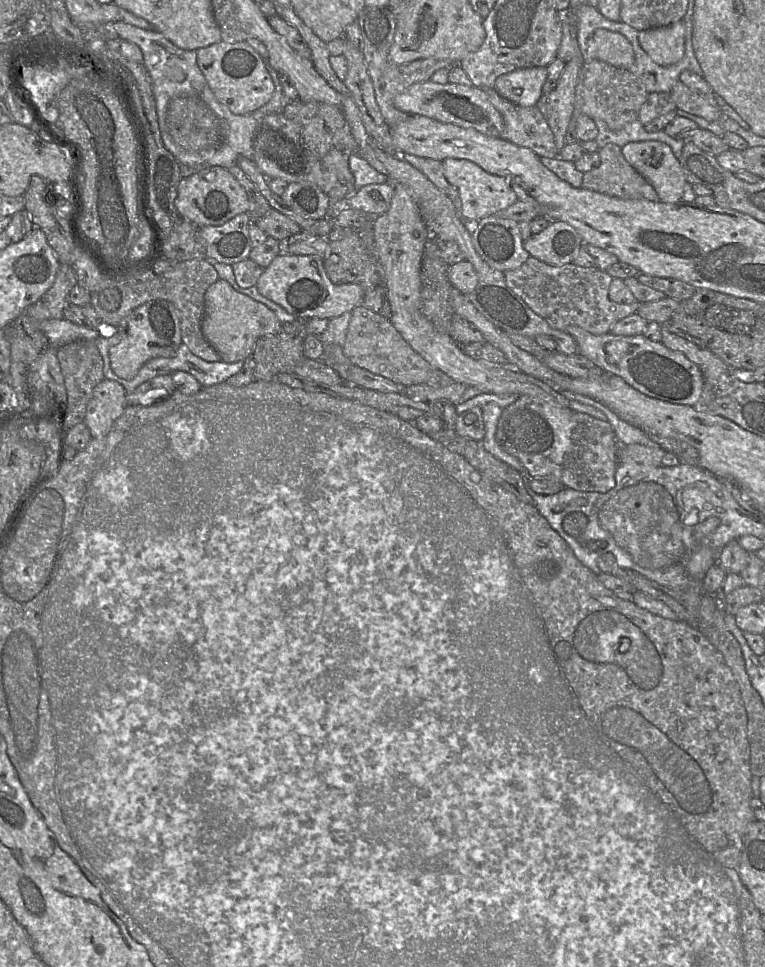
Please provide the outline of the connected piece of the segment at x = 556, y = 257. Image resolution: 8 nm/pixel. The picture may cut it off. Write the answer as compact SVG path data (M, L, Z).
M551 221L541 232L532 234L524 240L523 246L530 256L553 266L572 263L577 256L583 240L577 230L564 221Z

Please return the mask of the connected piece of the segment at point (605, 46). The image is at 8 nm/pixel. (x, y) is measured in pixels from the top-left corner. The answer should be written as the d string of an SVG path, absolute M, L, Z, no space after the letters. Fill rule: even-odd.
M598 28L593 38L597 48L597 59L614 67L628 69L635 57L633 47L620 33Z

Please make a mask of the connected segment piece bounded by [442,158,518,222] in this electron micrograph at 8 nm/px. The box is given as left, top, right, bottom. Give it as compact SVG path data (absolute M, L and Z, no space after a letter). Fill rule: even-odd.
M449 158L442 161L447 181L458 191L461 200L460 216L468 222L498 214L514 204L518 198L505 177L490 174L467 159Z

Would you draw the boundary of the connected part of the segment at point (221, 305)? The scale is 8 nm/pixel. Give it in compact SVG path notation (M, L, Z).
M218 279L205 293L205 313L202 333L207 342L226 363L236 363L252 357L256 342L280 331L282 323L265 305L236 291L227 281Z

